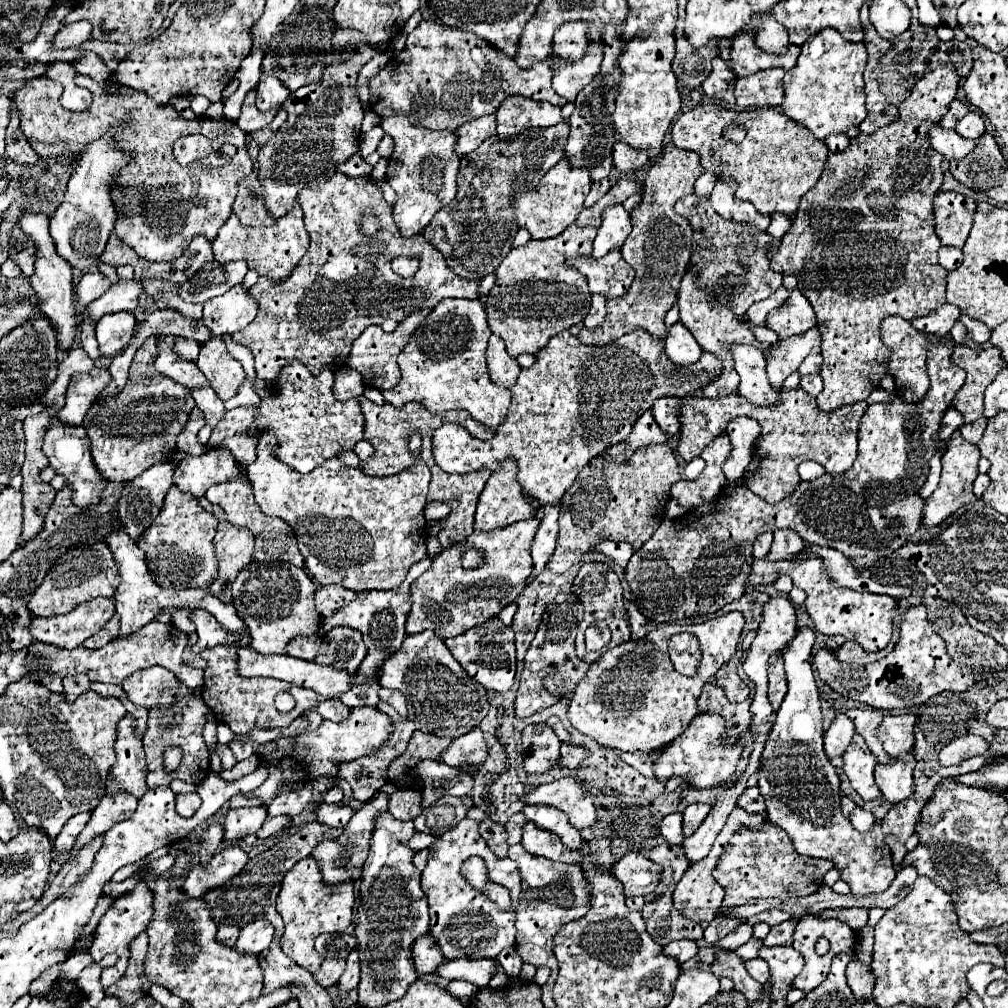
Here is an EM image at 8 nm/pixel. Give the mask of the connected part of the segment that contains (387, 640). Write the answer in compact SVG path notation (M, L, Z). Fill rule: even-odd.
M427 557L425 561L419 561L417 565L413 565L407 573L407 579L403 581L401 587L397 589L391 589L389 593L377 593L377 591L371 591L371 593L359 593L357 595L357 601L351 601L349 605L345 605L343 609L339 609L333 617L327 617L321 621L321 629L319 629L319 635L325 635L329 633L333 627L337 625L345 625L345 627L351 627L351 629L357 629L361 635L363 635L363 641L367 645L367 655L365 659L361 661L359 665L359 671L357 671L357 677L351 685L351 689L347 693L341 695L341 701L349 707L363 707L363 705L371 705L375 707L379 703L379 691L377 689L363 689L365 685L379 685L377 681L377 671L379 667L395 653L399 651L403 639L405 639L405 621L407 621L407 615L411 611L411 599L409 599L409 587L411 583L415 581L415 577L419 577L421 573L425 573L431 565L431 559Z

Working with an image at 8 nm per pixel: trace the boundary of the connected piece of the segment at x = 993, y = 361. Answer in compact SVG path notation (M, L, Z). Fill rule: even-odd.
M955 345L953 363L961 365L967 371L967 381L959 389L957 397L953 399L953 407L957 407L965 423L977 421L983 417L983 393L987 385L997 377L997 373L1003 369L1005 361L1001 357L999 347L989 349L971 349L965 345Z

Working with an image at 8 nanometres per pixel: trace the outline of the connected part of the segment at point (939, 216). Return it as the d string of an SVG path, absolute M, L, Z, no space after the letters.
M939 191L933 203L935 213L935 233L941 239L943 245L963 247L967 241L967 235L971 231L973 213L975 213L975 201L951 193L951 191Z

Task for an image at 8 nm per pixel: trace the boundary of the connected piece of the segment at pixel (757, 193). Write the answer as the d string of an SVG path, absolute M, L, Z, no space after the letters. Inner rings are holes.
M699 105L679 115L671 129L671 141L679 149L695 151L701 157L703 171L713 173L719 181L735 181L735 199L749 201L761 215L783 213L793 217L801 197L819 181L829 155L827 145L815 139L805 125L789 121L789 117L775 109L739 113L721 105ZM729 127L745 129L741 143L725 137Z

